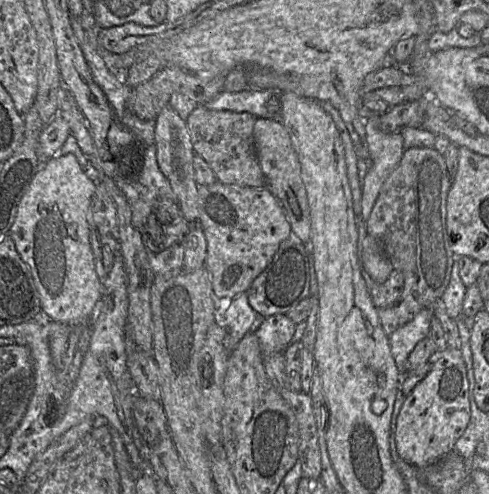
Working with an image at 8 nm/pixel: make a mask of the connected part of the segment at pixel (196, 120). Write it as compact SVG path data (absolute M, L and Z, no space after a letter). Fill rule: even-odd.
M197 106L188 116L186 125L194 152L205 160L219 182L252 188L265 187L253 138L253 127L257 119L257 116L246 112L215 111L204 106Z

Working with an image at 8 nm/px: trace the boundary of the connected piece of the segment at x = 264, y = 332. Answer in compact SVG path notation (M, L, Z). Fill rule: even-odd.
M275 314L267 318L259 317L253 330L259 340L263 357L283 352L291 343L296 324L286 314Z

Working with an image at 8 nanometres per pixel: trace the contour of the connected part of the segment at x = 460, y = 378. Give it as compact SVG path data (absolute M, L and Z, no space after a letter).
M448 348L428 360L431 370L408 394L399 411L395 445L399 457L417 469L424 468L453 450L471 417L469 383L461 350Z

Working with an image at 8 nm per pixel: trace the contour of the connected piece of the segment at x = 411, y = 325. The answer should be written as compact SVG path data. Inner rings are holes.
M424 308L411 321L396 329L388 337L391 355L399 371L399 390L402 390L402 383L408 372L408 357L417 343L429 336L433 315L431 308Z

